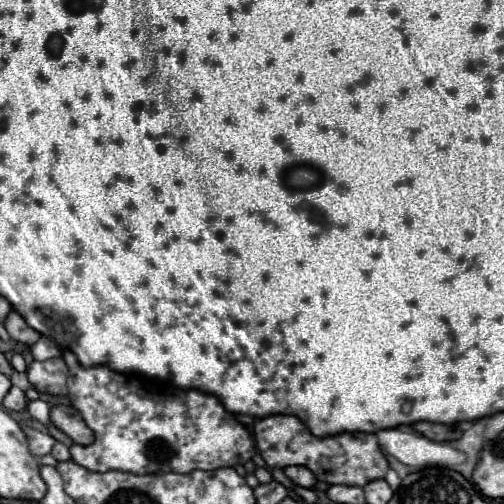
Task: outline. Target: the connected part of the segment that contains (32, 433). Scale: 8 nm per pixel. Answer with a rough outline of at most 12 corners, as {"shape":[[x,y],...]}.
{"shape":[[24,428],[36,458],[50,454],[56,444],[50,434]]}

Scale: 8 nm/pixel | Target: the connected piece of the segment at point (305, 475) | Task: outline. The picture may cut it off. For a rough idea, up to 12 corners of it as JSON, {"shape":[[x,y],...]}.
{"shape":[[288,466],[284,474],[302,488],[312,488],[316,476],[306,466]]}

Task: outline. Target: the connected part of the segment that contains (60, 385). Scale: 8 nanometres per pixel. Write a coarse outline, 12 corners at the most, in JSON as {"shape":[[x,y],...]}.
{"shape":[[62,358],[34,360],[26,372],[38,392],[66,396]]}

